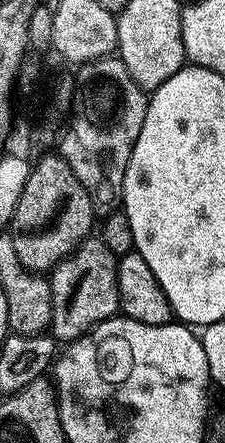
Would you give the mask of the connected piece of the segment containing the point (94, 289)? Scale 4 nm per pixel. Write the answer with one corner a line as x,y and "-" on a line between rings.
89,235
60,265
50,270
51,316
50,336
56,342
70,343
84,337
93,327
120,312
117,291
117,254
109,251
98,236

